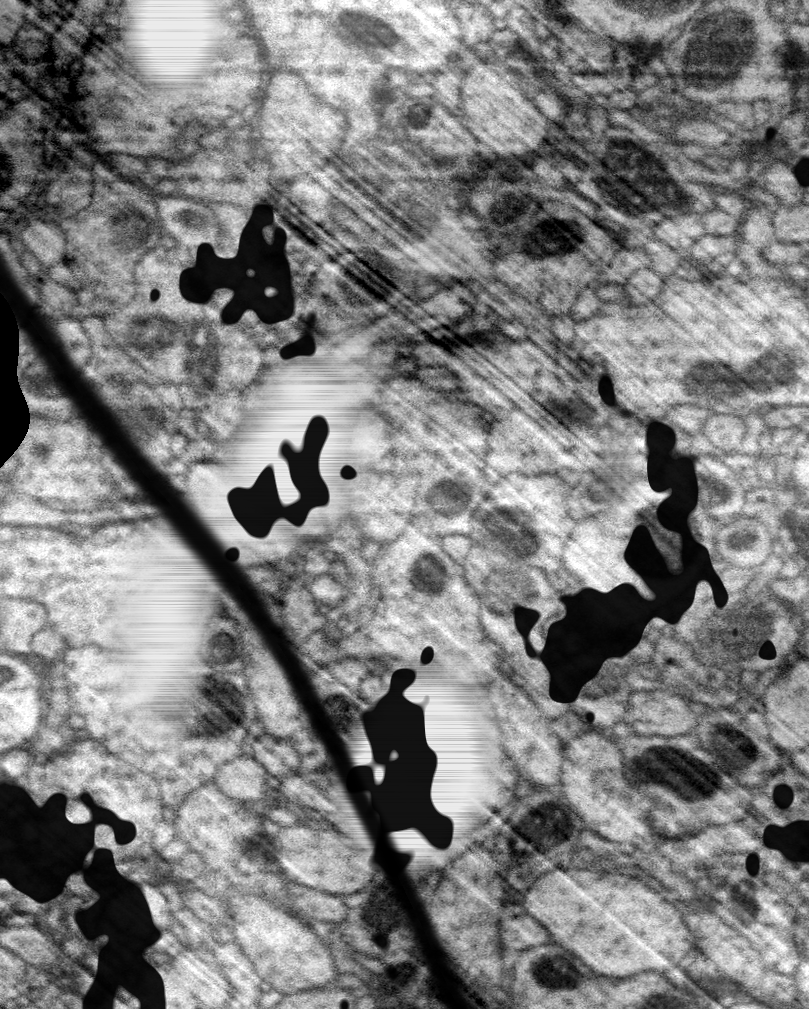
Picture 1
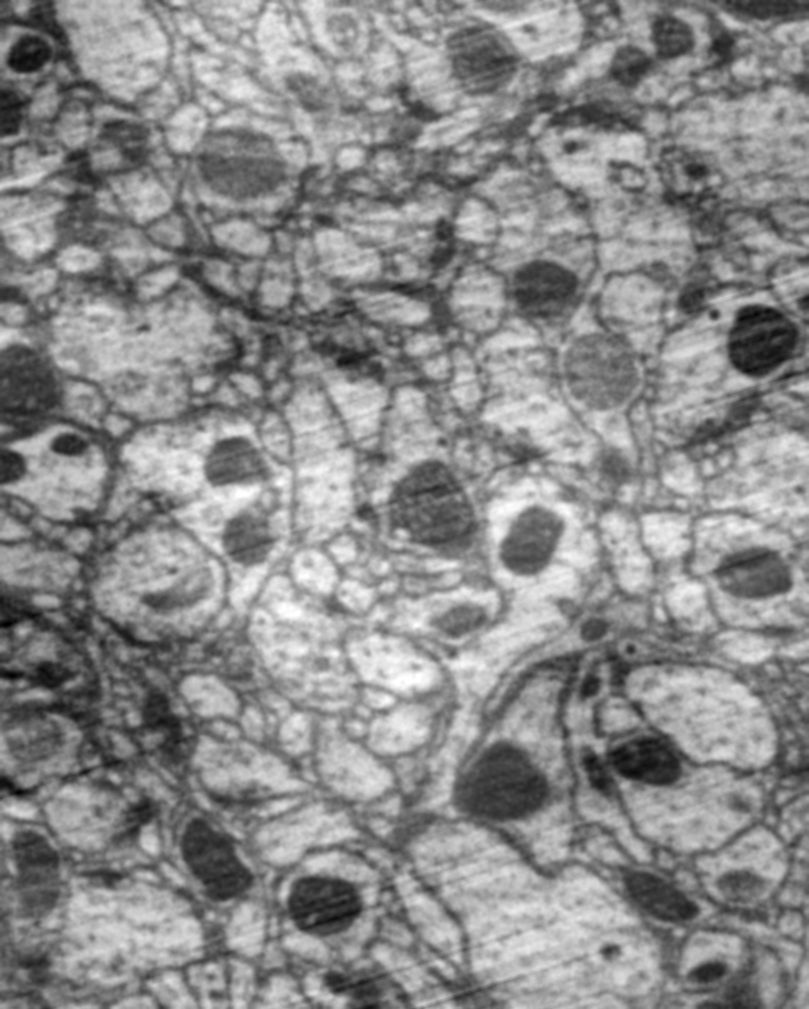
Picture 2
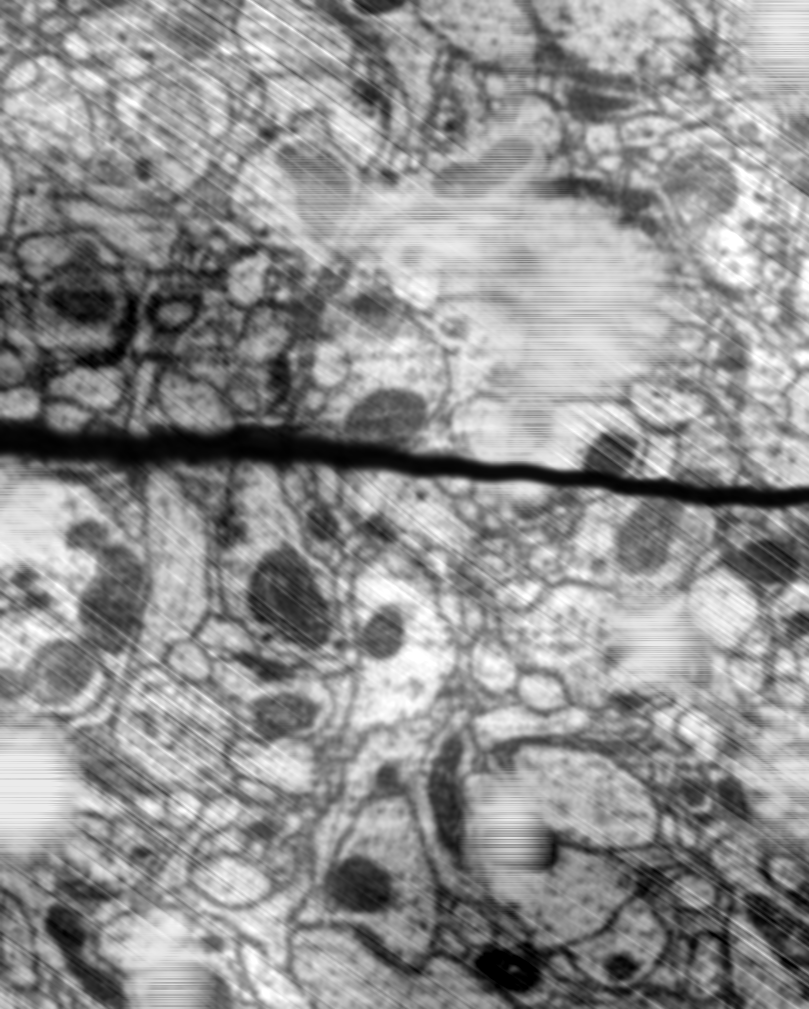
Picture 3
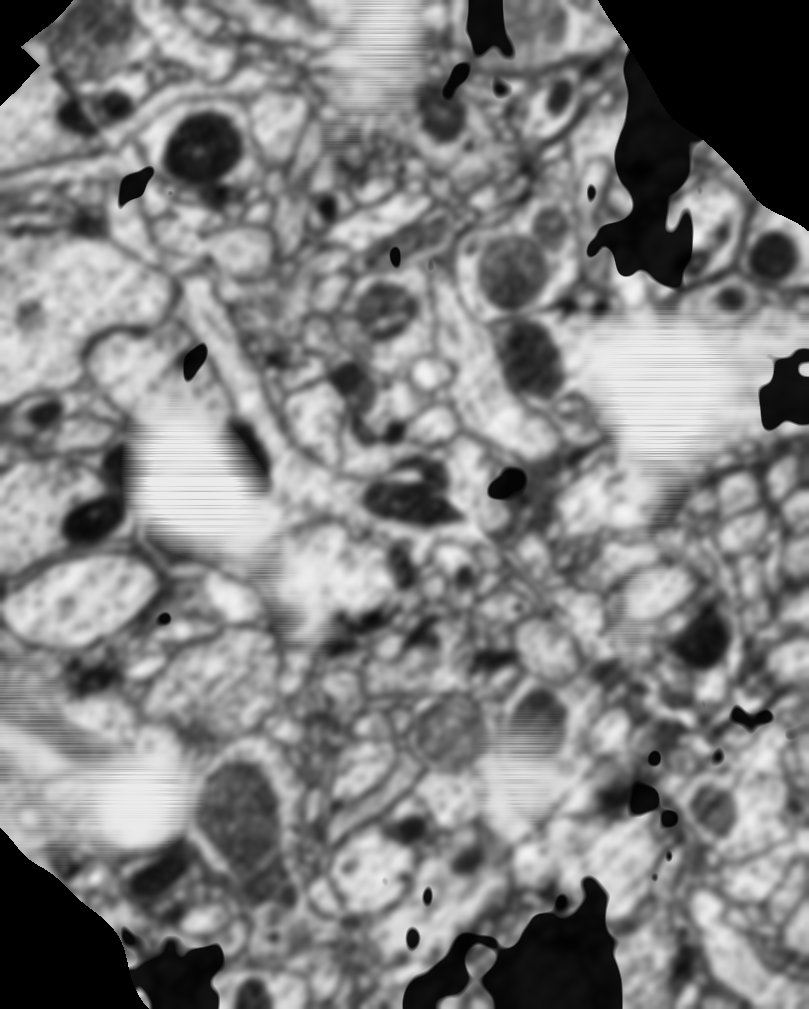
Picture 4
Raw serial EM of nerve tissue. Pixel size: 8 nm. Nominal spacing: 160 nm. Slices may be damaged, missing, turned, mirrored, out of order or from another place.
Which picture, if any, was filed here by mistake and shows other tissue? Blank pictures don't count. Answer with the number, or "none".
none

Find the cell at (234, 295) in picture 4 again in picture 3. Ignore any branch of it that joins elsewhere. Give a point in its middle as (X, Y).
(230, 880)

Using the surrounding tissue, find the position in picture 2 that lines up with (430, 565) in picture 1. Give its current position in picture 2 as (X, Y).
(528, 344)

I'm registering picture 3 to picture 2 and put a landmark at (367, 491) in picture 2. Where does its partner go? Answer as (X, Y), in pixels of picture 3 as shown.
(222, 570)

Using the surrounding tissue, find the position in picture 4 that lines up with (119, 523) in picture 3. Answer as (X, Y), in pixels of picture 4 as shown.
(578, 403)

